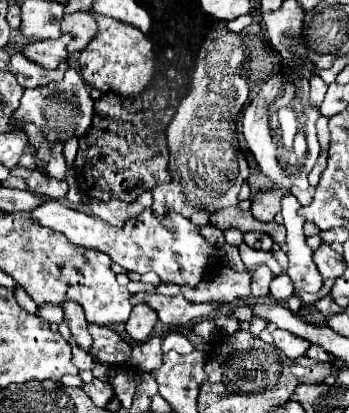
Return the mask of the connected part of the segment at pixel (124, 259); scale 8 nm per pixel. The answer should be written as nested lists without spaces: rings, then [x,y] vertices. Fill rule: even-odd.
[[[42,200],[40,206],[34,208],[28,216],[30,216],[30,220],[34,220],[40,226],[62,232],[72,244],[86,246],[86,248],[100,248],[128,272],[152,270],[164,282],[198,284],[207,273],[207,267],[216,262],[216,250],[218,249],[206,244],[206,240],[200,236],[200,232],[198,232],[200,228],[196,224],[192,224],[188,218],[174,214],[174,212],[170,214],[170,218],[174,222],[174,232],[168,232],[166,228],[162,228],[150,208],[144,210],[140,216],[128,220],[124,226],[110,226],[108,222],[104,222],[96,216],[88,216],[84,212],[72,210],[56,200]]]

